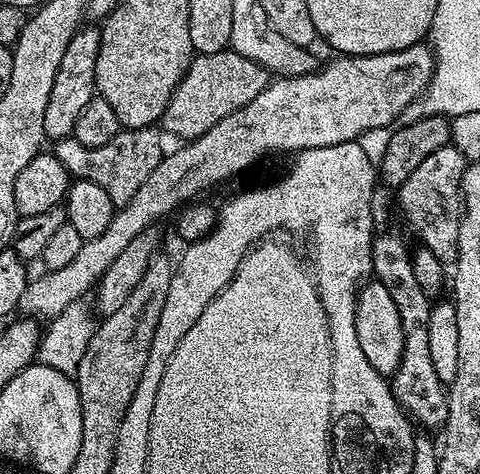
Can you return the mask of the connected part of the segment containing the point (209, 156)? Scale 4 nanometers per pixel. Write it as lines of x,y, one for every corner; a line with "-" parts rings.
421,42
415,43
409,49
389,53
335,57
328,67
327,64
320,66
318,71
308,75
285,75
276,78
268,83
265,89
261,89
261,93
257,93
257,97
253,97
249,105
241,105
241,109
229,113
229,117
221,117
221,121
217,121
217,125
213,125
213,129
206,131
200,139
184,142
176,151
168,150
157,165
157,169
153,169
153,173
149,173
149,178
141,184
141,189
133,193
133,198
125,207
116,210
113,221
109,221
109,229
105,229
101,237
86,240
81,245
81,253
77,253
77,257
73,257
69,265
65,265
62,269
47,271
40,279
32,278
28,282
18,310
27,317
38,317
43,321
52,320
70,302
84,298
98,284
105,269
109,269
109,265
117,261
117,256
125,250
125,245
129,245
129,241
133,241
133,237
150,232
151,226
158,219
165,218
174,207
182,208
188,201
202,196
199,195
202,191
207,191
210,187
241,174
246,167
253,166
262,155
271,155
274,151
298,153
305,149
341,145
358,140
359,136
364,135
369,129
391,127
398,120
399,114
427,90
434,68
433,52
426,42

